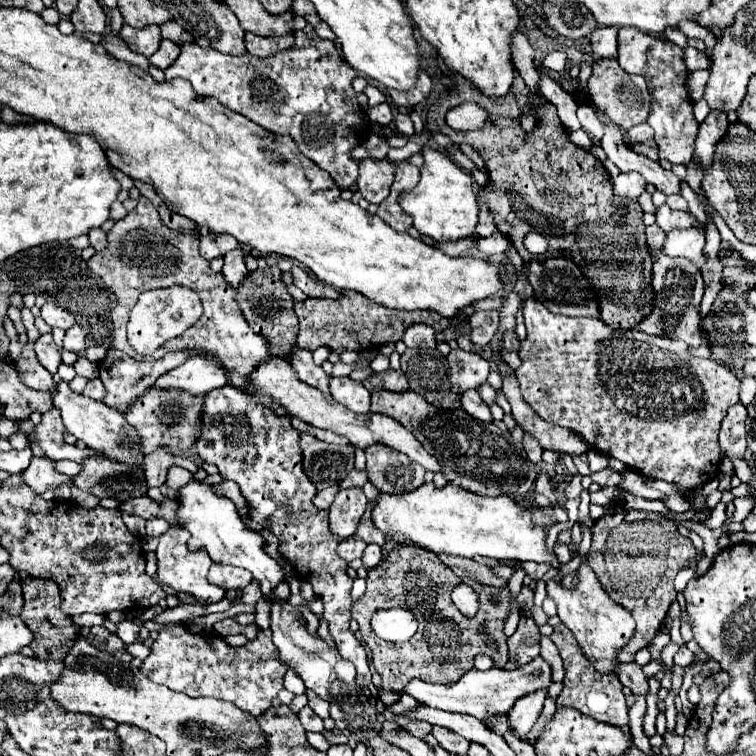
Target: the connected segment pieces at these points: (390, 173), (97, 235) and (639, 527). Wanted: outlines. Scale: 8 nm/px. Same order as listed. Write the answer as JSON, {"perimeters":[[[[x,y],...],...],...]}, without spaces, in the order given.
{"perimeters":[[[[366,158],[360,162],[360,176],[356,180],[362,198],[370,204],[380,204],[386,200],[390,186],[394,182],[394,164],[388,160]]],[[[94,228],[94,230],[90,230],[90,234],[88,234],[88,238],[90,238],[90,244],[92,244],[92,248],[94,250],[104,250],[106,246],[108,246],[108,242],[106,242],[106,234],[100,230],[100,228]]],[[[610,504],[606,516],[592,526],[592,548],[588,564],[596,572],[606,594],[632,612],[636,634],[630,646],[618,656],[620,662],[634,662],[638,650],[646,648],[660,632],[670,604],[676,600],[674,576],[678,566],[696,556],[696,548],[688,538],[682,538],[676,526],[656,512],[628,512],[620,504]]]]}

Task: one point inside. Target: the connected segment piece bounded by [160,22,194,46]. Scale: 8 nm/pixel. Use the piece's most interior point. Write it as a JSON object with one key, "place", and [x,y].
{"place":[174,32]}

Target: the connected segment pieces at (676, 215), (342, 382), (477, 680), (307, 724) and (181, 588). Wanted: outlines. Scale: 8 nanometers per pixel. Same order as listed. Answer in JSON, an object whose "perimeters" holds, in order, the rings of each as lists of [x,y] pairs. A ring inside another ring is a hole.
{"perimeters":[[[[660,206],[656,210],[656,224],[664,230],[676,230],[676,228],[692,228],[696,224],[696,218],[690,212],[682,212],[682,210],[672,210],[670,206]]],[[[330,378],[332,398],[352,412],[368,414],[370,412],[370,392],[352,378]]],[[[536,656],[534,660],[530,660],[528,664],[520,666],[514,672],[498,670],[498,668],[490,668],[484,672],[470,670],[458,682],[454,682],[454,686],[434,686],[434,684],[426,684],[422,680],[414,680],[406,686],[406,694],[414,696],[420,704],[426,704],[432,708],[458,712],[458,714],[470,714],[478,720],[488,720],[492,714],[506,714],[510,710],[510,706],[514,706],[514,702],[518,698],[522,698],[522,694],[530,694],[532,690],[548,688],[552,684],[550,678],[552,678],[550,664],[542,656]]],[[[304,706],[298,712],[298,718],[300,718],[300,722],[302,722],[302,726],[304,726],[306,732],[318,732],[318,734],[322,734],[326,730],[322,718],[318,718],[310,706]]],[[[170,528],[166,534],[160,536],[160,544],[156,550],[160,582],[166,586],[172,586],[178,592],[190,594],[200,604],[212,604],[212,602],[222,600],[224,590],[210,586],[206,582],[206,574],[208,574],[210,564],[212,564],[210,558],[206,558],[206,554],[202,554],[202,552],[190,552],[188,550],[188,538],[190,538],[190,532],[186,528]]]]}

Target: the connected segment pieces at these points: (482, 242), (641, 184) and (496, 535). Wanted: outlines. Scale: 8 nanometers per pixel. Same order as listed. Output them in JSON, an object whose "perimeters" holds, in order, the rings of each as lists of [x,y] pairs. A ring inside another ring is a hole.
{"perimeters":[[[[494,232],[488,238],[480,238],[476,240],[476,248],[484,254],[484,256],[498,256],[502,254],[506,248],[510,246],[510,242],[506,240],[506,236],[502,232]]],[[[620,174],[614,180],[614,194],[622,198],[638,198],[646,190],[646,180],[642,174]]],[[[426,482],[418,490],[400,496],[380,494],[372,512],[372,522],[374,526],[378,526],[378,530],[386,532],[386,542],[392,546],[394,542],[390,540],[390,536],[400,532],[404,536],[410,536],[422,548],[434,552],[446,552],[464,558],[488,556],[496,560],[534,560],[546,562],[552,568],[560,568],[556,552],[546,546],[546,530],[534,524],[530,510],[526,510],[510,496],[490,498],[478,496],[464,488],[456,488],[452,484],[434,488],[432,482]]]]}

